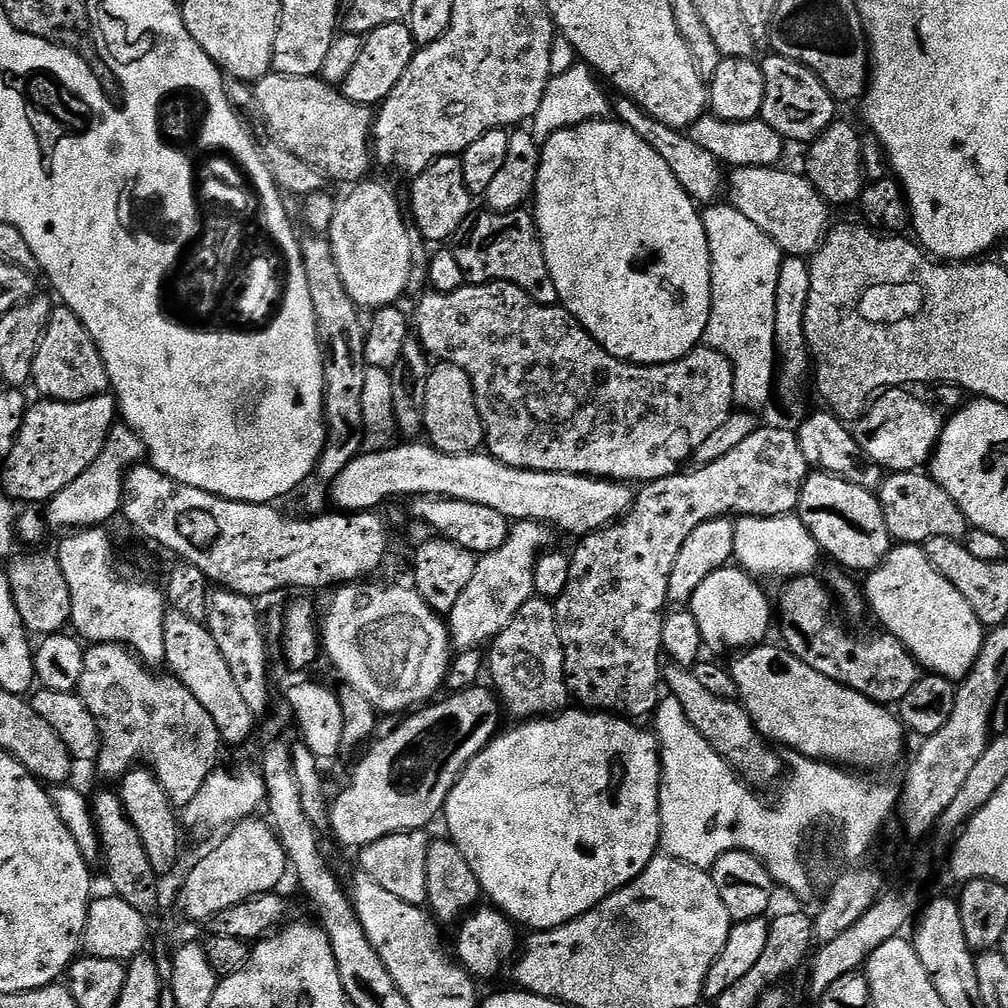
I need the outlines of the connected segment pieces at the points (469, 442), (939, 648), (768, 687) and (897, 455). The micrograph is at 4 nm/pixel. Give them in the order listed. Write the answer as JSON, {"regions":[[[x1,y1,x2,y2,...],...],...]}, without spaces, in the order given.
{"regions":[[[440,362,429,371,424,381,424,432,427,443,439,452,464,456,484,444,484,427,474,398,474,386,457,364]],[[897,543,879,568,867,573,865,584,862,584,864,599,870,612,880,619,879,627,888,632,920,663,921,669,937,676,944,676,953,682,959,682,968,675,968,671,978,662,978,654,984,645,986,629,980,619,970,610,970,602,938,574,936,567,926,558,923,547,918,544]],[[757,646,741,651,735,657,736,660,730,664,730,671,734,682,736,683,736,695,739,703,743,704,748,711,749,718,752,719,752,725,759,730,760,735,769,742,777,740,780,744,785,744,797,756,805,756,811,760,827,760,830,764,839,764,841,766,851,766,856,770,872,770,868,768,888,768,891,764,896,764,904,756,904,736,906,737,906,729,899,715,891,707,875,704,870,698,866,698,862,694,858,694,854,690,850,690,846,686,842,686,838,682,834,682,830,678,826,678,826,674,818,674,818,670,806,666,806,662,802,662,802,658,794,658,794,654,790,654,788,649,783,646,777,648,768,648,769,646]],[[907,387,890,388,869,403,868,411,855,421,854,435,861,453,871,463,880,465,889,473,914,472,931,461,940,431,946,420,939,416,924,400,915,396]]]}

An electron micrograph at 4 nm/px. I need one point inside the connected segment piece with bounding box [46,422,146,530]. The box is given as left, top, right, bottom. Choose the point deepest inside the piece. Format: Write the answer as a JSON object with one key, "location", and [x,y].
{"location":[94,497]}

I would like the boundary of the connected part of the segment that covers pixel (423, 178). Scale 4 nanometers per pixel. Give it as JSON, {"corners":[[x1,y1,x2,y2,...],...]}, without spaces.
{"corners":[[443,156,438,158,426,170,422,170,422,174,418,174,411,181,412,184,412,218,410,214,411,223,414,225,415,231,419,232,425,241,428,240,444,240,444,242,451,241,452,237,456,235,458,226,462,226,462,222,467,216,473,215,474,197,468,191,466,186,466,178,462,175,462,162,459,156]]}

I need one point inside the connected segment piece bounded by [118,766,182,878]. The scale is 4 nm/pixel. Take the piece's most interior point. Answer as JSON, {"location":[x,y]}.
{"location":[149,808]}

